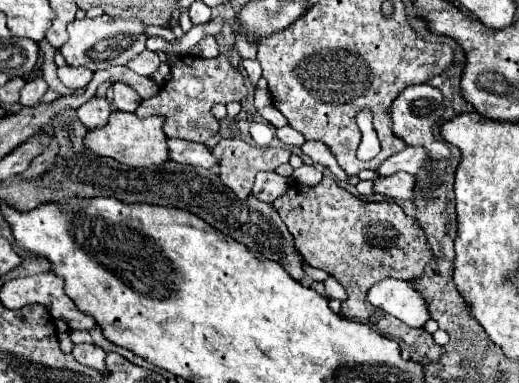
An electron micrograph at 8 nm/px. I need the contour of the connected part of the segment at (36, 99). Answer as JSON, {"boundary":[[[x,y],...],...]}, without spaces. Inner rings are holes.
{"boundary":[[[32,78],[24,84],[24,88],[20,90],[20,104],[22,106],[36,106],[40,104],[40,98],[44,96],[44,92],[48,90],[48,84],[42,78]]]}

